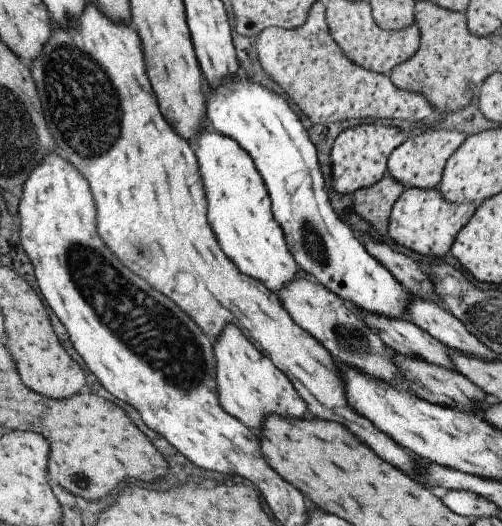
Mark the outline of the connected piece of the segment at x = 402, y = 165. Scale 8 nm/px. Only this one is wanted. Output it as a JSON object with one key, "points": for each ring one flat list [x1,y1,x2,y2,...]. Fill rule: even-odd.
{"points":[[420,128,409,134,408,137,394,151,390,152,387,159,388,175,392,176,397,182,400,182,406,189,436,188,443,173,443,167,446,160,456,151,456,148,464,141,462,132,457,131,426,131]]}

